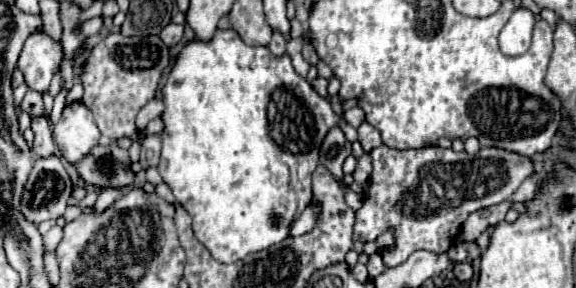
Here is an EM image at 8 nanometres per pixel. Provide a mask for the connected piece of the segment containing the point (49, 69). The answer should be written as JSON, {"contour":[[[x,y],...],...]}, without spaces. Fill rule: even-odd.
{"contour":[[[33,32],[21,50],[17,68],[25,76],[29,90],[45,94],[49,90],[51,78],[59,72],[63,60],[63,46],[55,42],[45,32]]]}

